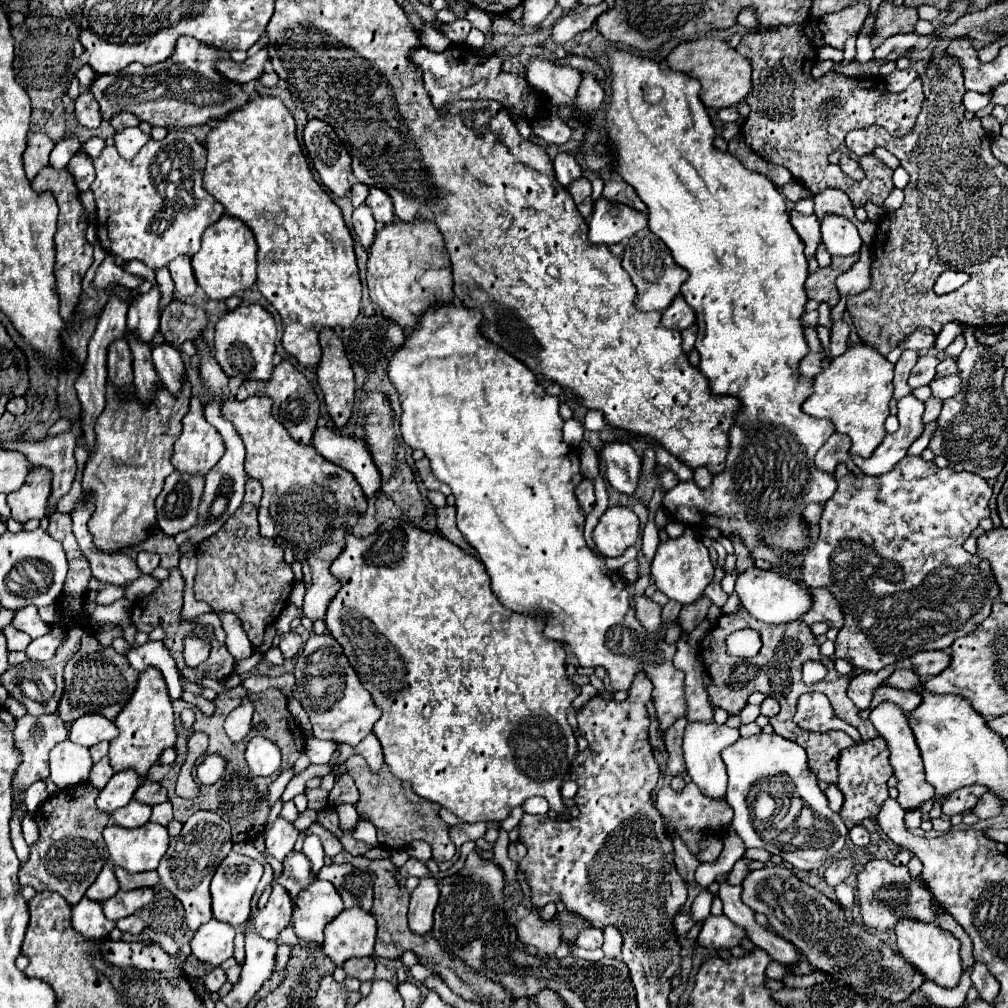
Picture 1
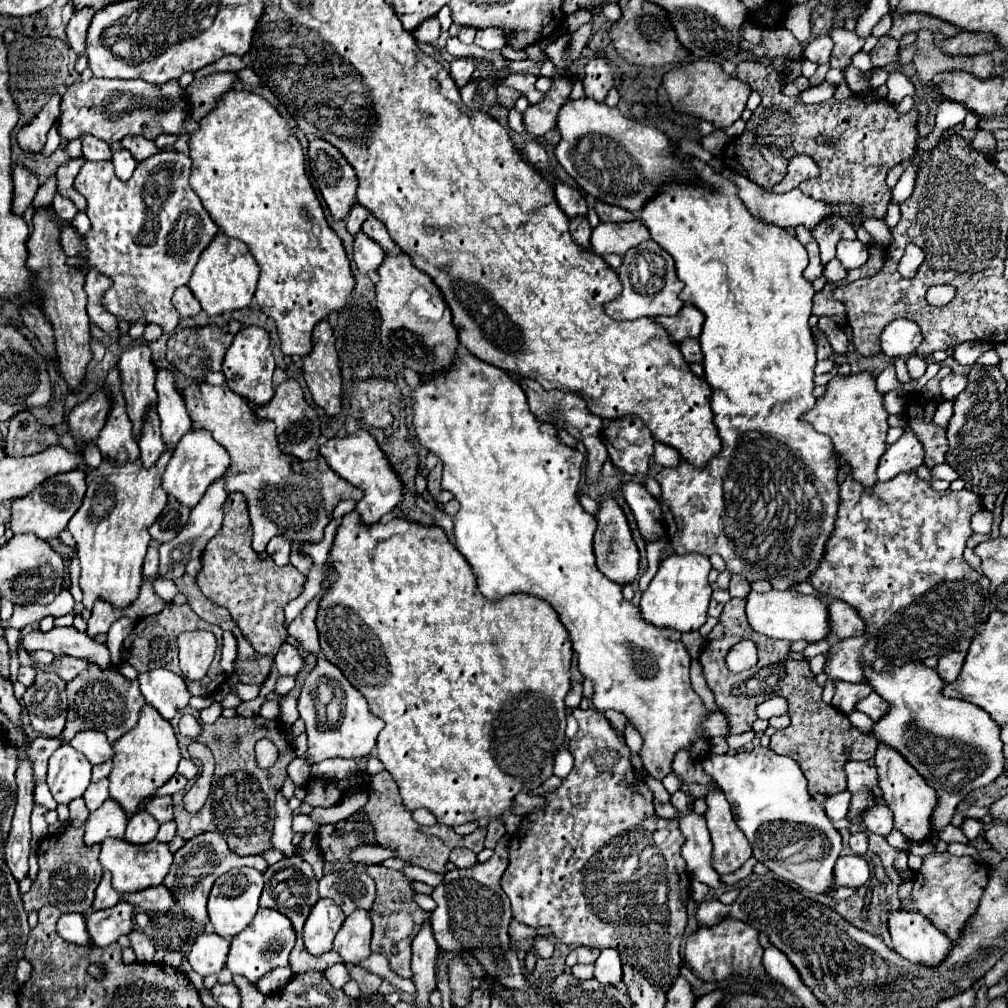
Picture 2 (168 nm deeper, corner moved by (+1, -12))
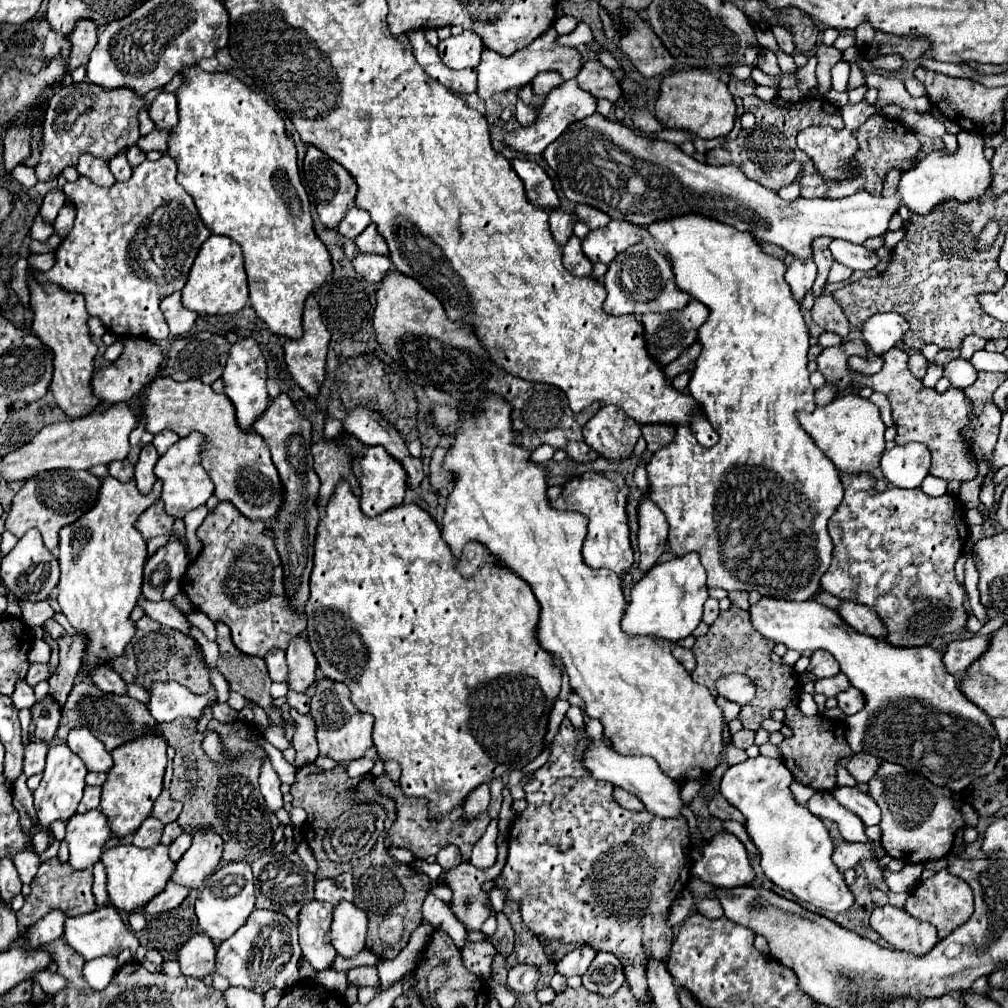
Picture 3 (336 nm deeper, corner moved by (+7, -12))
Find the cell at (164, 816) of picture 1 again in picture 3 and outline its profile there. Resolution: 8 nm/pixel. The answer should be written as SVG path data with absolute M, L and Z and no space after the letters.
M172 822L172 824L166 824L164 826L164 832L162 832L162 844L170 844L174 838L178 838L182 834L182 828L176 824L176 822Z

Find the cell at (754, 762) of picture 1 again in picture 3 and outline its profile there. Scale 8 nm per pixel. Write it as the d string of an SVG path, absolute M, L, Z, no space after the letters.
M760 754L730 766L720 780L720 792L744 814L744 828L760 852L762 870L776 886L818 908L844 912L852 906L854 896L850 894L844 876L832 862L834 840L830 838L824 822L794 800L790 784L792 772L786 764L782 764L780 758Z

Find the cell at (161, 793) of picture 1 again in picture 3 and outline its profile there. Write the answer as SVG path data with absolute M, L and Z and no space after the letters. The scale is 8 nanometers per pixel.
M164 788L162 794L158 796L158 800L154 802L152 816L158 818L162 824L168 824L168 822L176 820L176 816L180 814L180 810L182 810L182 804L176 802L176 800L172 800L170 794L168 794L168 790Z

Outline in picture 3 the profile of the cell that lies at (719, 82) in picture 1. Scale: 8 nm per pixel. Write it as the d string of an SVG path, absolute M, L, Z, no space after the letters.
M692 68L666 76L660 84L660 96L656 100L656 118L668 128L690 130L700 138L726 136L734 128L736 104L728 86L706 70Z

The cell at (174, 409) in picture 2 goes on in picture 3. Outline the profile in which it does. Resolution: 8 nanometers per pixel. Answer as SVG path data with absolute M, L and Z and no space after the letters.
M162 430L162 432L158 432L154 436L154 440L152 440L152 444L156 446L156 450L158 450L158 454L164 454L172 444L176 444L180 438L176 436L176 433L170 430Z

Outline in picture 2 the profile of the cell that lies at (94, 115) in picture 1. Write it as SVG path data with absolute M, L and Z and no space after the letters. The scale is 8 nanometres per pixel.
M82 136L82 152L84 158L90 162L100 162L100 160L112 160L112 150L106 142L94 138L94 136Z

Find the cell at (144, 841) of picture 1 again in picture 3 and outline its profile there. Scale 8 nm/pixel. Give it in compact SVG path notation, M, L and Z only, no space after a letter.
M120 844L120 846L106 850L102 854L102 862L104 862L106 874L108 874L110 902L118 910L126 910L126 912L134 912L134 910L142 908L148 900L152 900L152 896L156 896L156 892L162 892L162 888L170 880L172 868L174 868L174 862L168 856L168 846L164 846L164 844L156 844L152 848Z

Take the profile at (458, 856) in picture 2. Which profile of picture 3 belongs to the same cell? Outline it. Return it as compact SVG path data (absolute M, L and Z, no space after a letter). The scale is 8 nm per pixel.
M446 846L446 848L442 848L442 850L436 854L436 862L438 862L444 870L454 868L454 866L458 866L458 864L462 862L460 850L458 850L456 846Z

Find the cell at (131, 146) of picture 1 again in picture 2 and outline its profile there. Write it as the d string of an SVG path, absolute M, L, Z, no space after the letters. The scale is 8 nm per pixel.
M124 148L114 150L112 152L112 164L116 168L116 176L120 180L128 180L136 168L136 160L130 156L130 152L126 152Z

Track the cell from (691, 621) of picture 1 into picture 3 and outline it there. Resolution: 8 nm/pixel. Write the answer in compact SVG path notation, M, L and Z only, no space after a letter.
M676 646L676 648L672 650L672 654L674 654L674 658L676 658L684 668L688 668L688 672L692 672L692 668L696 666L696 660L694 660L692 650L682 648L682 646Z

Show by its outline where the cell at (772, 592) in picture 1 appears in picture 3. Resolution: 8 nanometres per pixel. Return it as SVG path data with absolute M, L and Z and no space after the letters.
M760 598L750 606L750 620L762 636L774 640L776 644L784 644L798 652L814 652L818 648L828 650L838 660L840 670L848 676L850 684L864 692L864 710L846 718L848 744L852 744L852 752L868 752L886 762L900 764L922 774L934 786L946 786L952 792L964 790L974 778L988 776L996 768L1002 756L996 730L990 718L976 704L964 698L956 678L942 664L942 652L934 648L892 648L872 636L854 632L836 610L830 610L814 600L794 602L782 598Z

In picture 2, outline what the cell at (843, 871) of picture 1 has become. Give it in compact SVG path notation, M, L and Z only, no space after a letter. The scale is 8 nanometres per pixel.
M850 854L850 856L840 856L836 860L836 868L834 868L836 886L860 888L868 878L870 878L870 870L862 856Z

